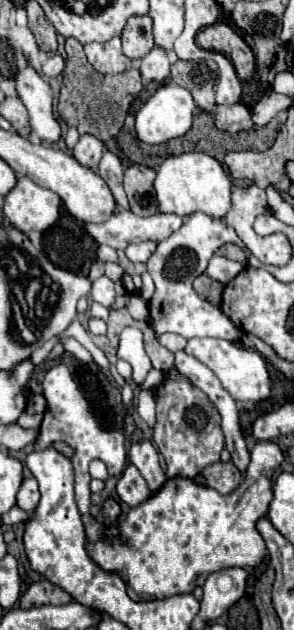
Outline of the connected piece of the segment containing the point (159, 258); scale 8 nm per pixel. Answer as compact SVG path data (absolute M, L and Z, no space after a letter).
M206 213L188 215L184 219L184 225L176 233L158 243L156 251L146 263L148 273L152 275L156 285L156 291L148 301L152 319L150 323L156 337L160 337L162 333L178 333L186 339L192 337L218 337L226 341L238 339L238 329L234 327L234 323L218 307L212 307L208 301L200 299L192 289L192 281L206 271L210 257L224 243L236 243L242 249L246 249L242 239L234 233L234 229L228 223L224 223L224 219L214 219L208 217Z

